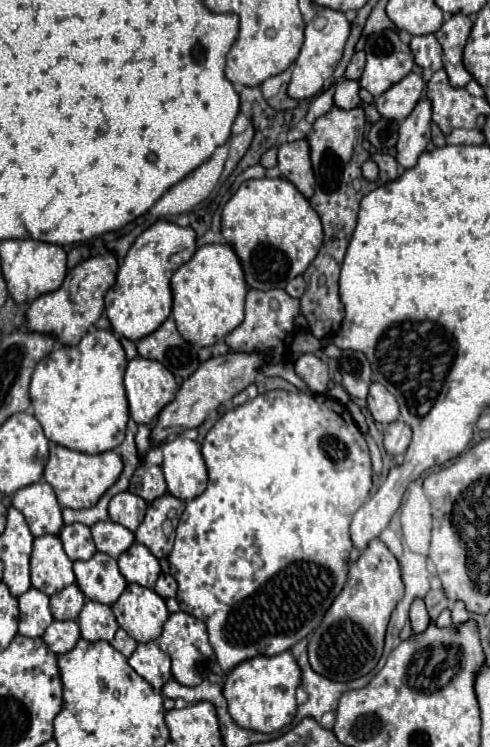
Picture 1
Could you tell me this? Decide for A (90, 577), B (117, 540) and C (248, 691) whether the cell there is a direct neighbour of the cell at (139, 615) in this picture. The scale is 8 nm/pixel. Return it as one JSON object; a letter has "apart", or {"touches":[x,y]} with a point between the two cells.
{"A":{"touches":[120,594]},"B":"apart","C":"apart"}

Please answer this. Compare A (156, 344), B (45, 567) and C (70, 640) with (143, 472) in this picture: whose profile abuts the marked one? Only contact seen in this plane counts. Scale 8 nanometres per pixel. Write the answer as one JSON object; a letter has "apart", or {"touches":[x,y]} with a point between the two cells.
{"A":"apart","B":"apart","C":"apart"}

